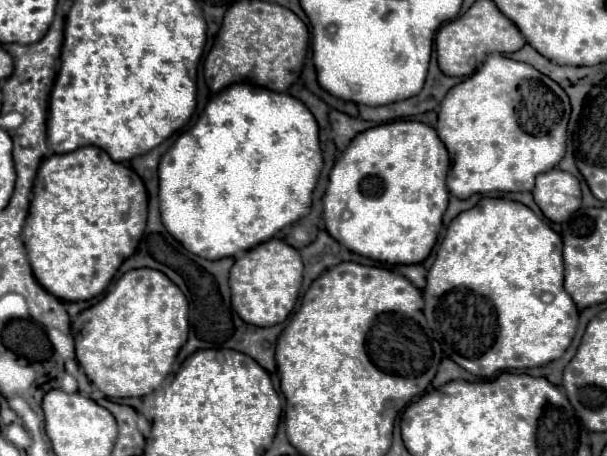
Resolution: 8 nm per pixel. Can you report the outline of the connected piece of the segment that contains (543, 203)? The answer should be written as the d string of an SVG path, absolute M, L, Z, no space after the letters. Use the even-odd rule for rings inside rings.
M560 169L540 173L532 193L544 217L554 223L564 223L574 211L580 209L582 201L578 179Z

